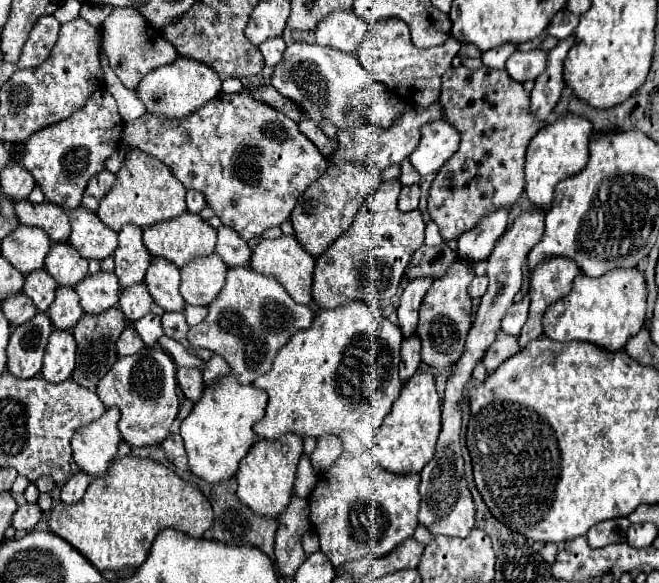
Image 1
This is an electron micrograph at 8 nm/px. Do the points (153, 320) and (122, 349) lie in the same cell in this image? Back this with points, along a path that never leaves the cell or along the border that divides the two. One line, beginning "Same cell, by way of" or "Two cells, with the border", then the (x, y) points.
Two cells, with the border (131, 323), (132, 326), (137, 330), (137, 333), (139, 333), (139, 335), (141, 336), (141, 339), (143, 339), (143, 341), (145, 342), (146, 346)

